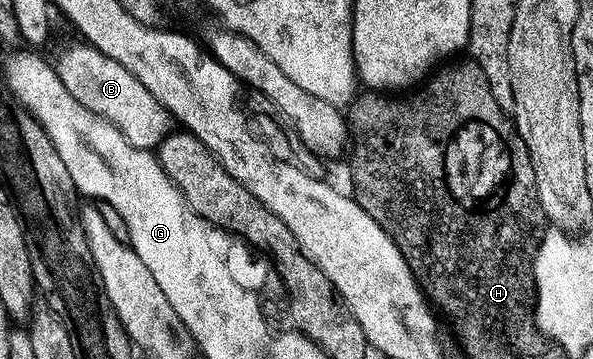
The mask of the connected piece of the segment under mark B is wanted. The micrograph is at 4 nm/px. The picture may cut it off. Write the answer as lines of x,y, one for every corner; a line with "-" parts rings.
77,42
74,48
67,49
55,60
55,69
69,93
95,114
111,121
124,134
127,142
131,142
131,146
156,149
174,131
173,117
153,97
151,90
147,90
147,86
143,86
143,82
139,82
139,78
131,74
127,66
119,66
115,58
107,58
107,54
103,54
92,44

